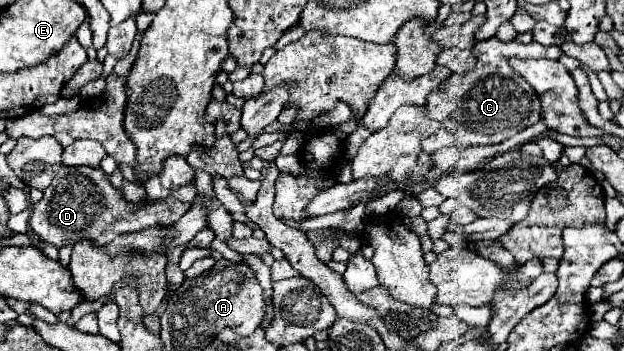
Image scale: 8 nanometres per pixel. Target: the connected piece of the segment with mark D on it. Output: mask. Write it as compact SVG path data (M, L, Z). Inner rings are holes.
M62 166L48 190L44 190L44 198L32 206L30 226L42 242L48 242L56 248L62 248L66 244L74 246L78 240L88 240L92 246L104 246L104 242L110 242L112 238L116 238L116 234L126 234L128 230L140 230L144 226L160 224L170 226L190 208L192 204L188 202L168 198L166 202L160 202L156 206L138 206L138 210L134 212L132 202L126 202L120 192L108 182L108 178L104 180L104 172L100 168Z

